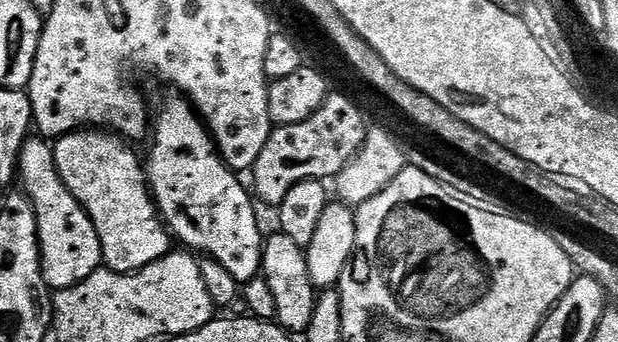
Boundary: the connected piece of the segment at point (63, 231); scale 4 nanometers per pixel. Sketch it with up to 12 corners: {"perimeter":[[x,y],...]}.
{"perimeter":[[27,137],[17,177],[34,205],[42,279],[57,292],[103,265],[92,220]]}

